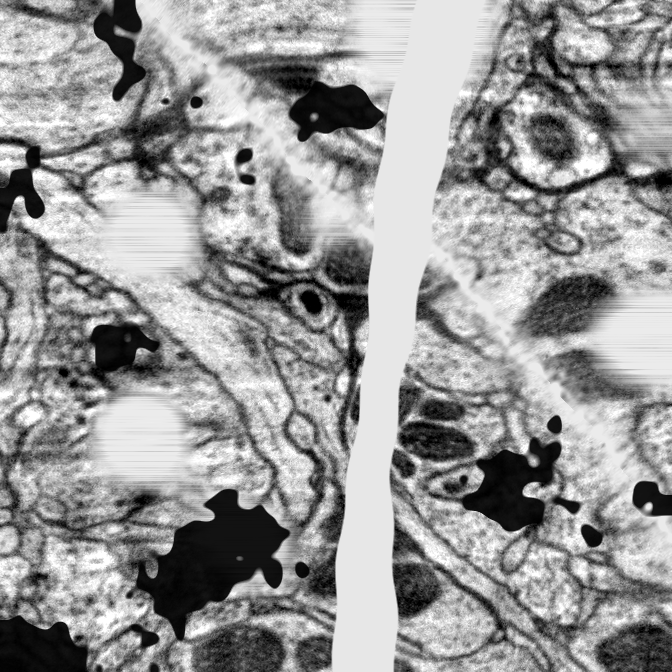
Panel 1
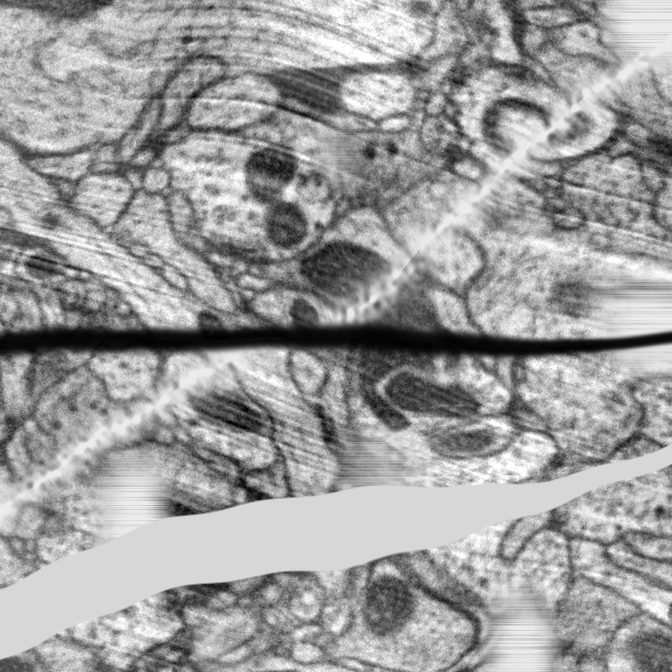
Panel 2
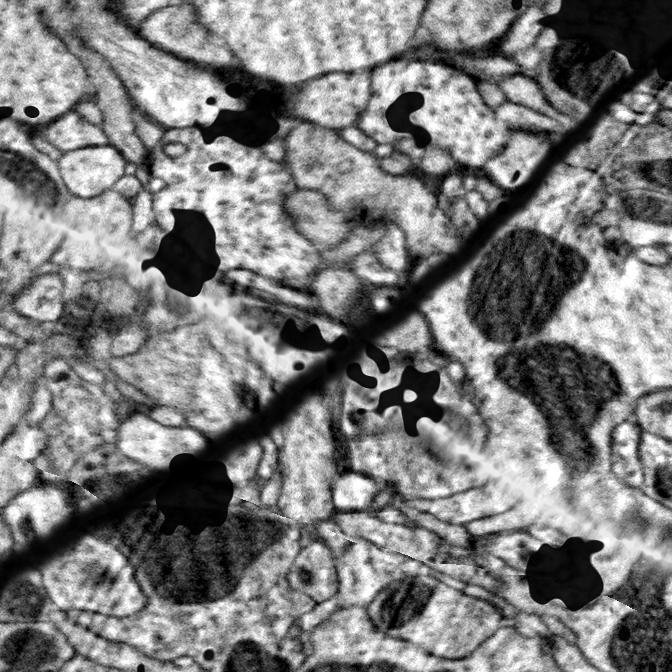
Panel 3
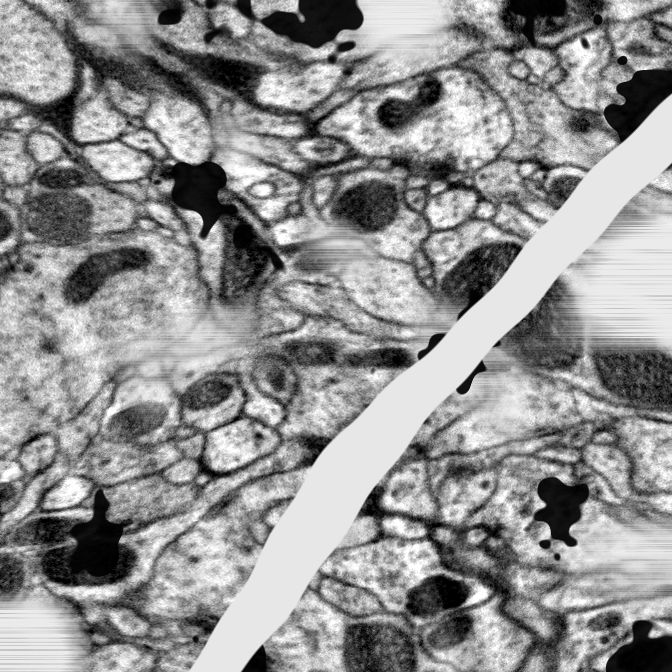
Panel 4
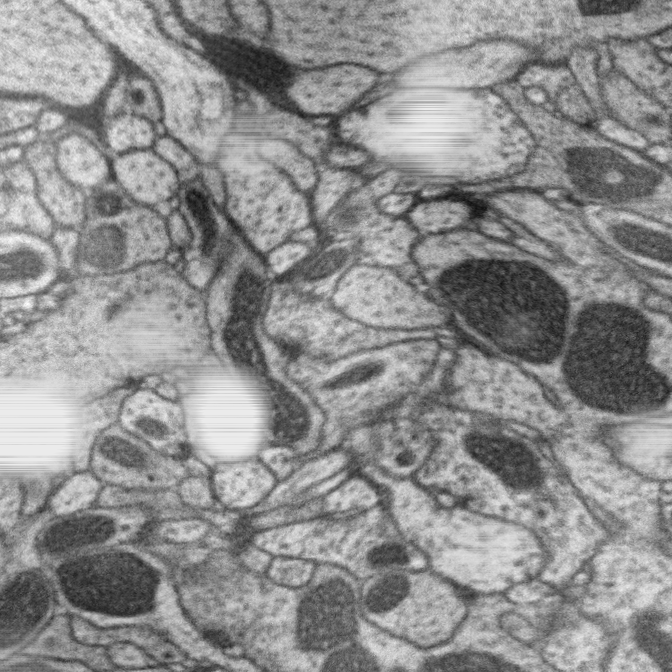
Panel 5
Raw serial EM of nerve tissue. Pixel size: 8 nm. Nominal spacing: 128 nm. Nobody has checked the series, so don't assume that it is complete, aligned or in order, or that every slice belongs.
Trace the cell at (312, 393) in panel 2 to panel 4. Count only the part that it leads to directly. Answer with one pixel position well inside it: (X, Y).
(209, 403)

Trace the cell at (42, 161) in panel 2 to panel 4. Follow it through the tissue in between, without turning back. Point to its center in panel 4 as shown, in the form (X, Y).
(97, 123)

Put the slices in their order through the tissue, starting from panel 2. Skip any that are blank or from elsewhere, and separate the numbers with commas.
2, 1, 3, 5, 4

